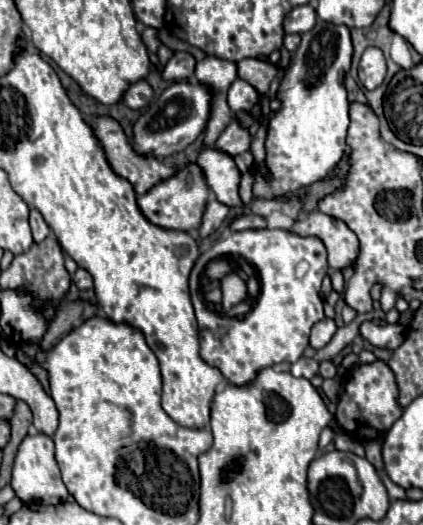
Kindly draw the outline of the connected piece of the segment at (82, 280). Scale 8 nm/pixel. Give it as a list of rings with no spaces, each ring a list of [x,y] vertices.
[[[78,268],[76,274],[72,276],[72,280],[74,280],[74,284],[76,284],[80,290],[88,290],[88,288],[92,288],[92,284],[94,284],[90,272],[84,270],[84,268]]]

